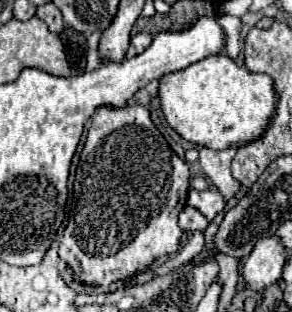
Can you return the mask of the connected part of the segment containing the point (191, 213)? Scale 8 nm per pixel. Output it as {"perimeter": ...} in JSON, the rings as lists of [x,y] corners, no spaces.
{"perimeter":[[[185,207],[181,211],[181,215],[179,215],[179,227],[183,231],[191,231],[191,233],[193,231],[201,231],[201,233],[205,233],[207,225],[209,225],[209,221],[193,207]]]}

